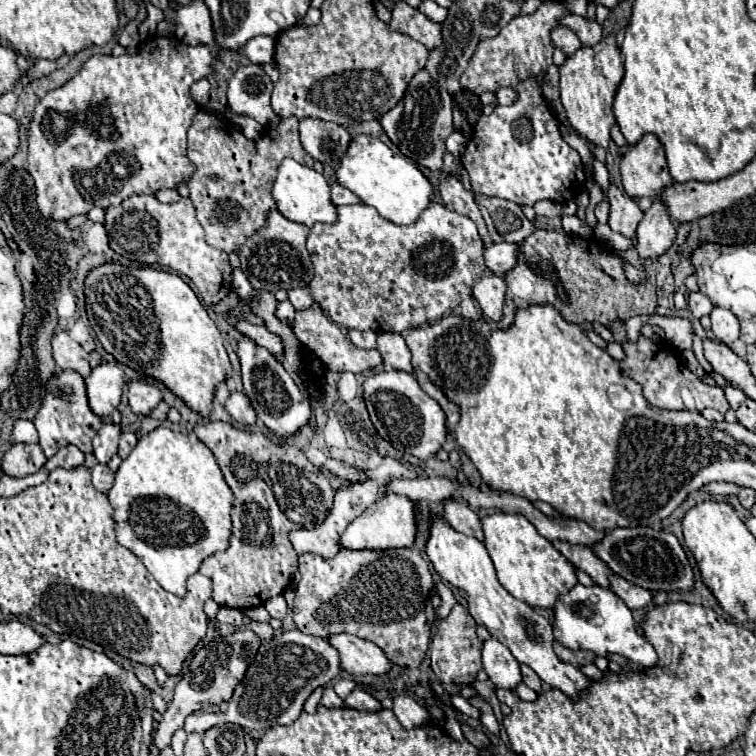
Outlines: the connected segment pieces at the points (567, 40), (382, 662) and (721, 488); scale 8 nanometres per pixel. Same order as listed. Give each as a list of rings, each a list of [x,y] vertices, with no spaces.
[[[556,27],[552,31],[552,41],[558,49],[562,49],[566,55],[572,55],[574,51],[578,51],[582,47],[580,39],[568,29],[568,27]]]
[[[332,635],[328,639],[340,653],[342,669],[350,675],[386,675],[392,667],[384,651],[372,641],[354,635]]]
[[[712,483],[712,485],[706,485],[704,491],[710,493],[710,495],[726,497],[726,495],[736,495],[740,491],[740,487],[734,485],[734,483]]]

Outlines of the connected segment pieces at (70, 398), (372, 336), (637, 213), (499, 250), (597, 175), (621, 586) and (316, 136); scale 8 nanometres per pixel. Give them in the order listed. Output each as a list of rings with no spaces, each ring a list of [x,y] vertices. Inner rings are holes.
[[[62,371],[54,375],[46,385],[44,403],[34,419],[34,425],[40,435],[40,447],[46,457],[52,457],[64,445],[76,445],[82,453],[92,453],[92,439],[102,427],[102,419],[94,415],[88,407],[84,379],[74,371]]]
[[[350,329],[348,331],[348,337],[350,341],[360,347],[360,349],[374,349],[376,347],[376,337],[378,333],[376,331],[358,331],[358,329]]]
[[[616,185],[608,187],[606,197],[608,197],[608,203],[610,203],[608,225],[612,227],[612,231],[634,239],[636,227],[644,217],[644,213],[640,211],[638,203],[632,197],[628,197],[626,193],[622,193]]]
[[[506,241],[496,243],[496,245],[490,245],[490,247],[486,247],[486,251],[484,251],[486,267],[488,267],[492,273],[500,275],[500,277],[504,277],[506,271],[510,271],[510,269],[516,267],[518,257],[520,257],[520,245],[516,245],[516,243],[506,243]]]
[[[592,157],[592,167],[594,167],[594,179],[596,179],[596,183],[606,191],[606,187],[608,187],[608,171],[606,171],[606,165],[598,159],[598,157]]]
[[[612,575],[610,577],[610,583],[612,583],[612,591],[630,607],[630,609],[642,609],[646,607],[652,599],[654,599],[654,591],[648,591],[644,587],[638,587],[638,585],[632,585],[630,581],[618,577],[618,575]]]
[[[320,119],[300,121],[300,143],[314,161],[336,167],[342,155],[346,155],[350,139],[350,133],[342,125]]]

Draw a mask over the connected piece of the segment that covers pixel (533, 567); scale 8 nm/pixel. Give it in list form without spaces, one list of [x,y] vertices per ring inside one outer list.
[[[496,513],[482,519],[484,525],[484,545],[494,561],[498,581],[516,599],[528,603],[534,609],[554,609],[560,595],[570,591],[576,583],[576,567],[554,549],[554,545],[544,539],[536,527],[524,515]]]

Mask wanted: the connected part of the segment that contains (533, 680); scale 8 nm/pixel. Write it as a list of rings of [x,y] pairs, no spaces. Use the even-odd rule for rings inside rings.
[[[522,665],[522,679],[524,679],[524,683],[526,683],[530,689],[534,689],[536,693],[542,691],[542,681],[540,681],[540,677],[538,677],[528,665]]]

